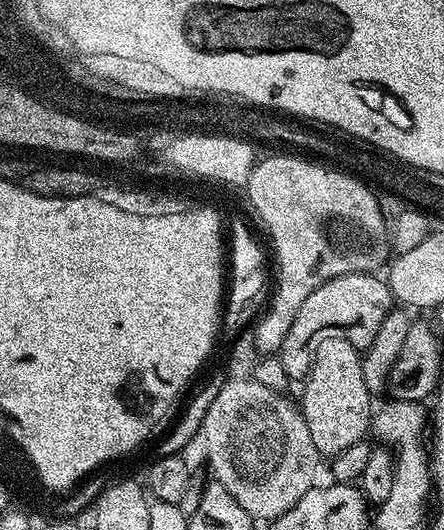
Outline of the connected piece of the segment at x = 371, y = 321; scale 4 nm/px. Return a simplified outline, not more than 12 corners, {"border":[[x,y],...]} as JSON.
{"border":[[375,273],[337,275],[301,303],[277,354],[306,378],[315,333],[367,349],[392,308]]}

